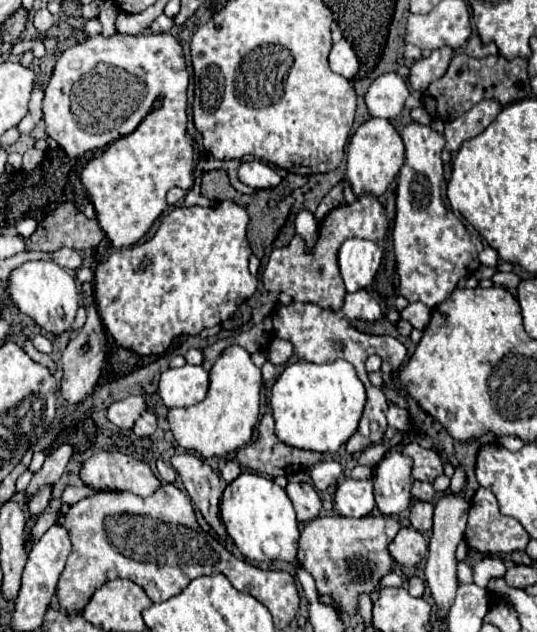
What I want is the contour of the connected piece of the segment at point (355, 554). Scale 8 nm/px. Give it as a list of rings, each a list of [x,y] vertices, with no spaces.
[[[321,515],[315,517],[313,521],[305,523],[297,547],[297,561],[301,567],[305,567],[315,583],[317,591],[321,595],[329,595],[335,603],[339,603],[345,611],[355,613],[357,611],[357,593],[371,593],[377,581],[391,571],[391,555],[389,555],[389,541],[397,535],[397,529],[401,529],[401,523],[395,521],[393,517],[383,517],[383,515],[367,515],[359,519],[349,519],[349,517],[335,517],[335,515]]]

